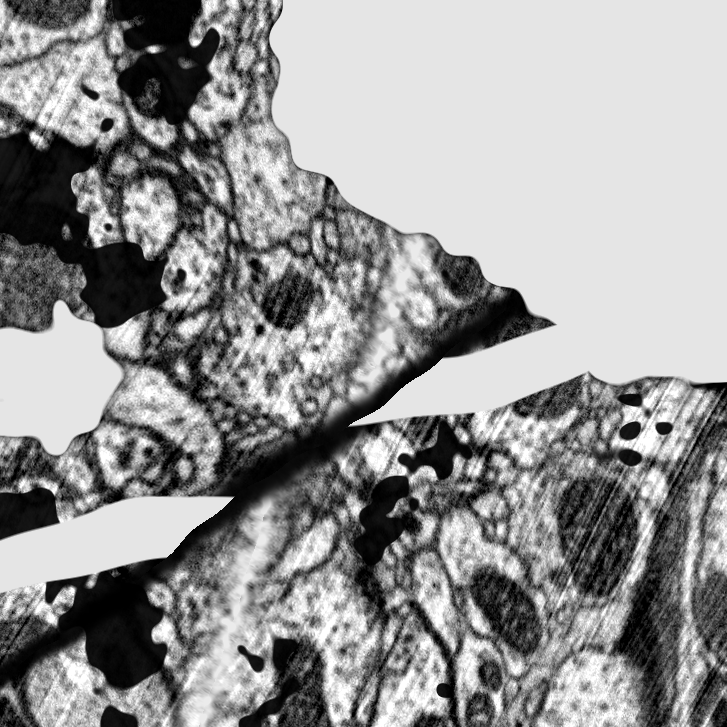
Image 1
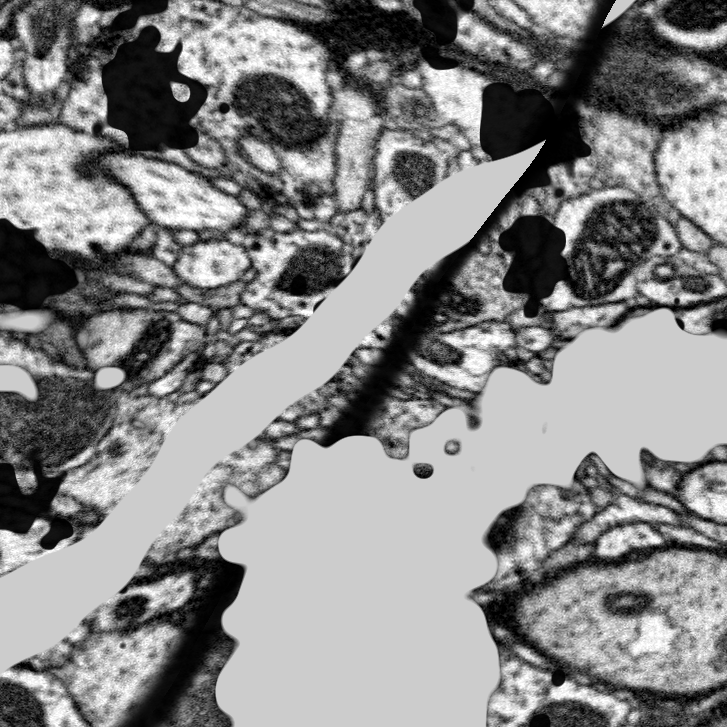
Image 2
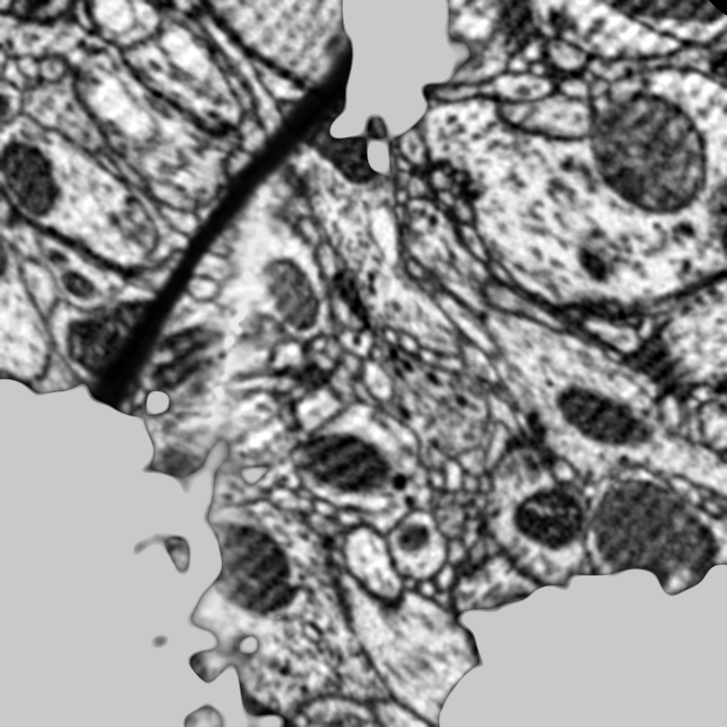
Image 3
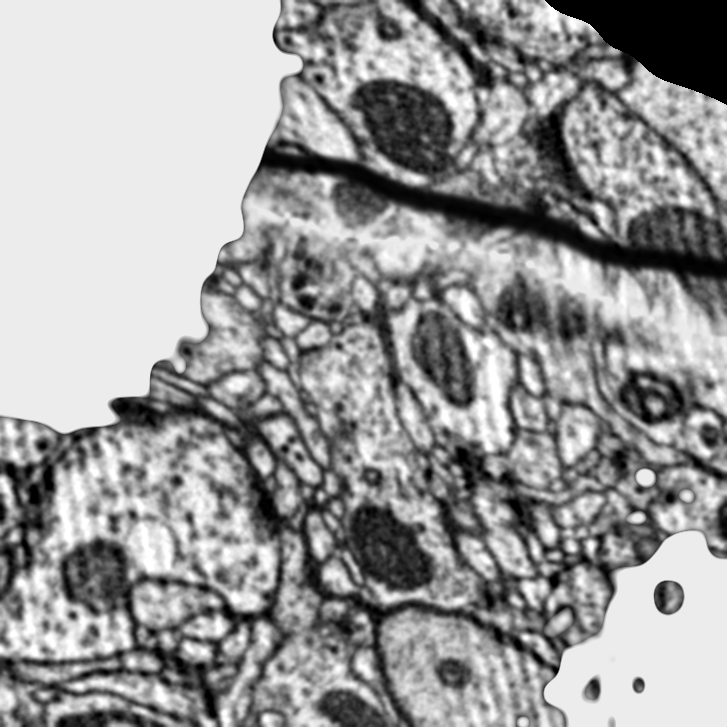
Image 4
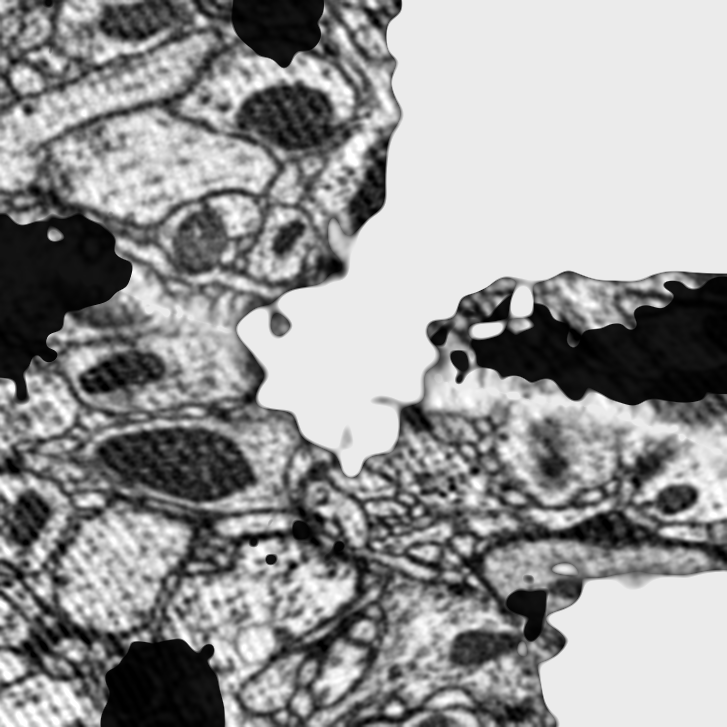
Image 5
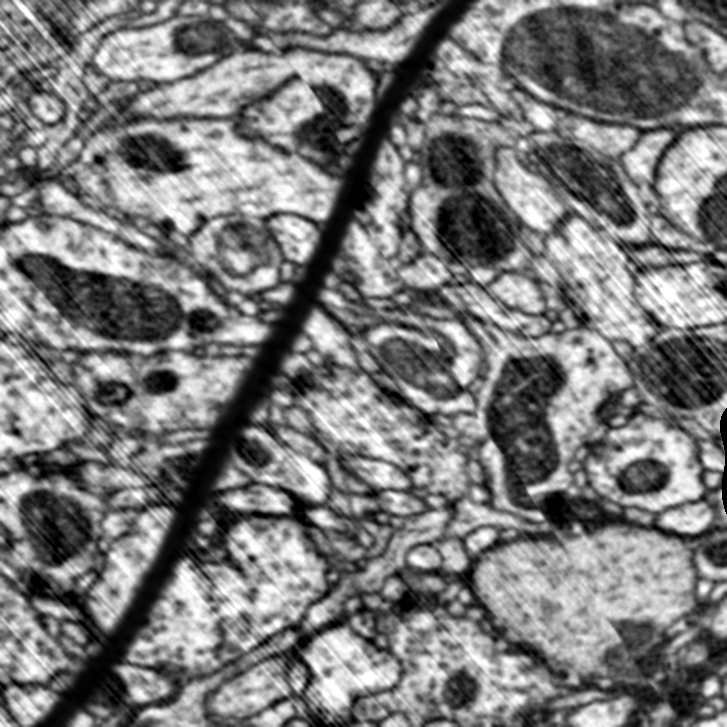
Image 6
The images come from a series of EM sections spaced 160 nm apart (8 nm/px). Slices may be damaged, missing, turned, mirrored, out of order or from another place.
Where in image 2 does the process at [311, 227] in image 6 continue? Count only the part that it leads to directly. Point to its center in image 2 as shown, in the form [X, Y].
[167, 196]

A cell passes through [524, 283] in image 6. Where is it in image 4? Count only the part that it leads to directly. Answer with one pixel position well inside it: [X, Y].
[579, 429]

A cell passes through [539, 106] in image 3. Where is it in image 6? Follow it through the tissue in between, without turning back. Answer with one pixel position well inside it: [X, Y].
[266, 685]

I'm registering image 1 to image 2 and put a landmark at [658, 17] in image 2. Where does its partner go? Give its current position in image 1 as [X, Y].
[704, 656]

